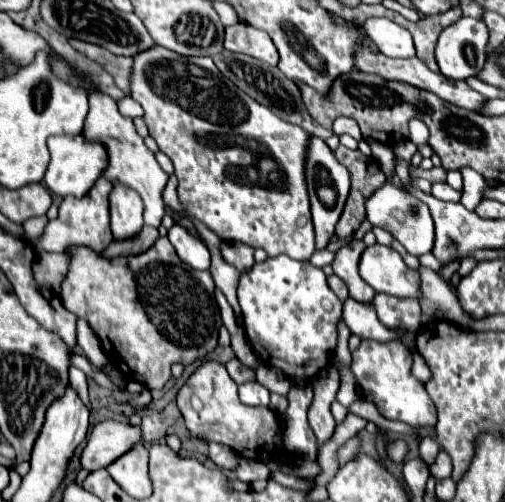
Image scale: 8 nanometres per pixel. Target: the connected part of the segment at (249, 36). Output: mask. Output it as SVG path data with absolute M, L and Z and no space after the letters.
M243 22L225 28L225 48L231 52L249 54L271 66L279 62L277 48L273 40L267 36L267 32L259 28L251 28L249 24L243 24Z

